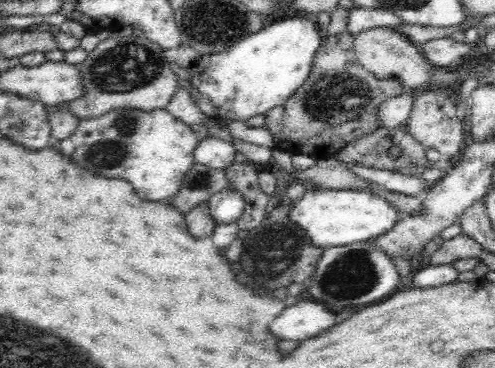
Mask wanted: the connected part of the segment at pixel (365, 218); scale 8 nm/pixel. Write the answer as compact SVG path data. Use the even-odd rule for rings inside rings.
M318 188L314 191L307 190L301 199L290 201L288 205L287 219L308 237L312 246L322 249L365 242L382 236L401 216L392 203L372 191Z

